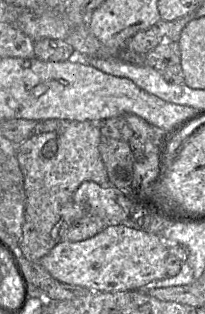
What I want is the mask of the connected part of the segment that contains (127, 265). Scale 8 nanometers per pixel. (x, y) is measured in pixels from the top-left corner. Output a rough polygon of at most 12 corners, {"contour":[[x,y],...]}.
{"contour":[[108,225],[38,262],[94,292],[166,278],[160,235]]}

